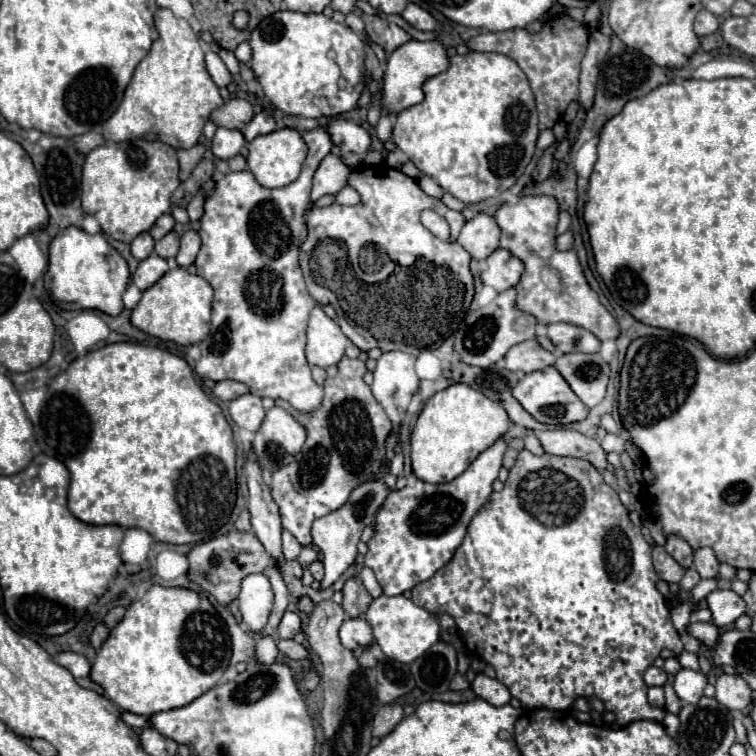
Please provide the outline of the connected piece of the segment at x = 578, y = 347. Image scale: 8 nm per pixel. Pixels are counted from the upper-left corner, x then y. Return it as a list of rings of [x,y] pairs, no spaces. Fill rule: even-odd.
[[[549,324],[547,336],[555,344],[557,352],[599,352],[599,340],[589,330],[575,324]]]

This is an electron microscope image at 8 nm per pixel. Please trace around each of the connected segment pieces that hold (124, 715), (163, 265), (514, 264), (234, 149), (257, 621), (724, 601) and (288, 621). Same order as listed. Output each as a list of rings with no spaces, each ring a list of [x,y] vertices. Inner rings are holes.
[[[121,712],[121,720],[127,724],[127,726],[131,726],[131,728],[143,728],[143,726],[149,726],[149,722],[147,722],[147,718],[145,716],[139,716],[139,714],[131,714],[131,712]]]
[[[151,254],[149,258],[139,262],[139,268],[133,274],[133,284],[139,290],[147,290],[149,286],[153,286],[163,274],[167,272],[167,262],[161,260],[161,256]]]
[[[497,248],[491,256],[479,262],[483,284],[493,286],[497,292],[503,292],[515,286],[525,270],[523,260],[515,258],[507,248]]]
[[[217,128],[215,136],[213,136],[213,144],[211,144],[211,150],[217,158],[221,160],[227,160],[227,158],[233,158],[241,152],[245,144],[245,138],[239,130],[229,130],[229,128]]]
[[[265,574],[247,576],[239,592],[239,610],[249,630],[261,632],[273,608],[273,590]]]
[[[719,588],[713,590],[707,596],[707,604],[713,612],[713,622],[719,628],[725,628],[725,626],[733,624],[747,610],[745,600],[739,594],[735,594],[733,590],[719,590]]]
[[[285,612],[279,624],[279,638],[293,638],[301,630],[301,618],[297,612]]]

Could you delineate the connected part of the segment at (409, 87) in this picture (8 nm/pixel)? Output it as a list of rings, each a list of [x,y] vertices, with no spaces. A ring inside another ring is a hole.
[[[409,40],[401,44],[387,60],[385,78],[383,78],[383,96],[381,104],[391,112],[401,112],[413,104],[419,104],[423,100],[423,84],[425,80],[445,72],[449,68],[449,58],[445,52],[445,46],[441,42],[419,42]]]

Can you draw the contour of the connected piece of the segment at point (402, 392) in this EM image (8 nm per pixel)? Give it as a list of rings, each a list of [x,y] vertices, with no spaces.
[[[383,352],[373,372],[373,396],[385,408],[395,430],[401,430],[407,404],[419,388],[415,356],[407,352]]]

